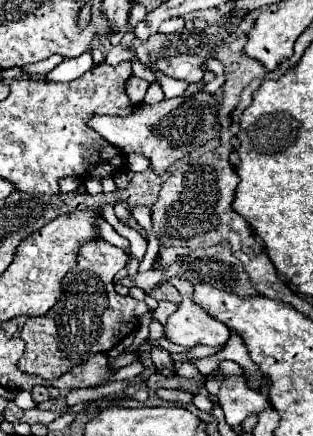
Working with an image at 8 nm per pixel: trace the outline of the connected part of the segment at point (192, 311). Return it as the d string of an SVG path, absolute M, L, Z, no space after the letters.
M171 278L169 280L179 292L181 292L181 306L169 316L165 328L165 338L177 346L193 348L197 344L207 346L223 346L229 338L229 328L225 328L221 322L211 318L203 308L199 308L193 300L193 284L183 278Z

